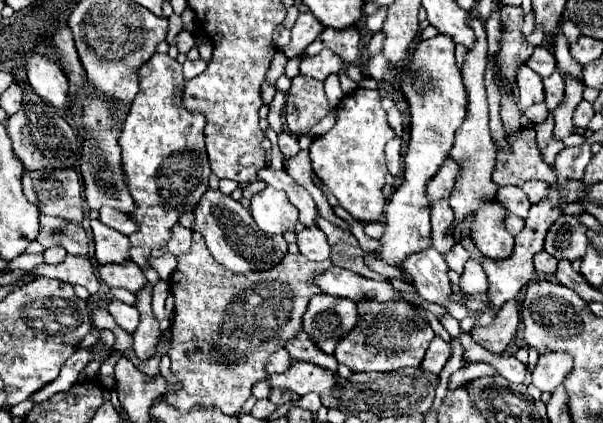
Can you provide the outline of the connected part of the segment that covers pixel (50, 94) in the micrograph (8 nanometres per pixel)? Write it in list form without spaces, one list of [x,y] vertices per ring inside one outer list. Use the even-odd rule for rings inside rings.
[[[31,54],[25,62],[25,70],[27,70],[27,78],[29,78],[31,88],[41,98],[51,102],[59,110],[69,108],[69,102],[67,102],[69,84],[65,82],[63,70],[55,62],[51,62],[43,54]]]

